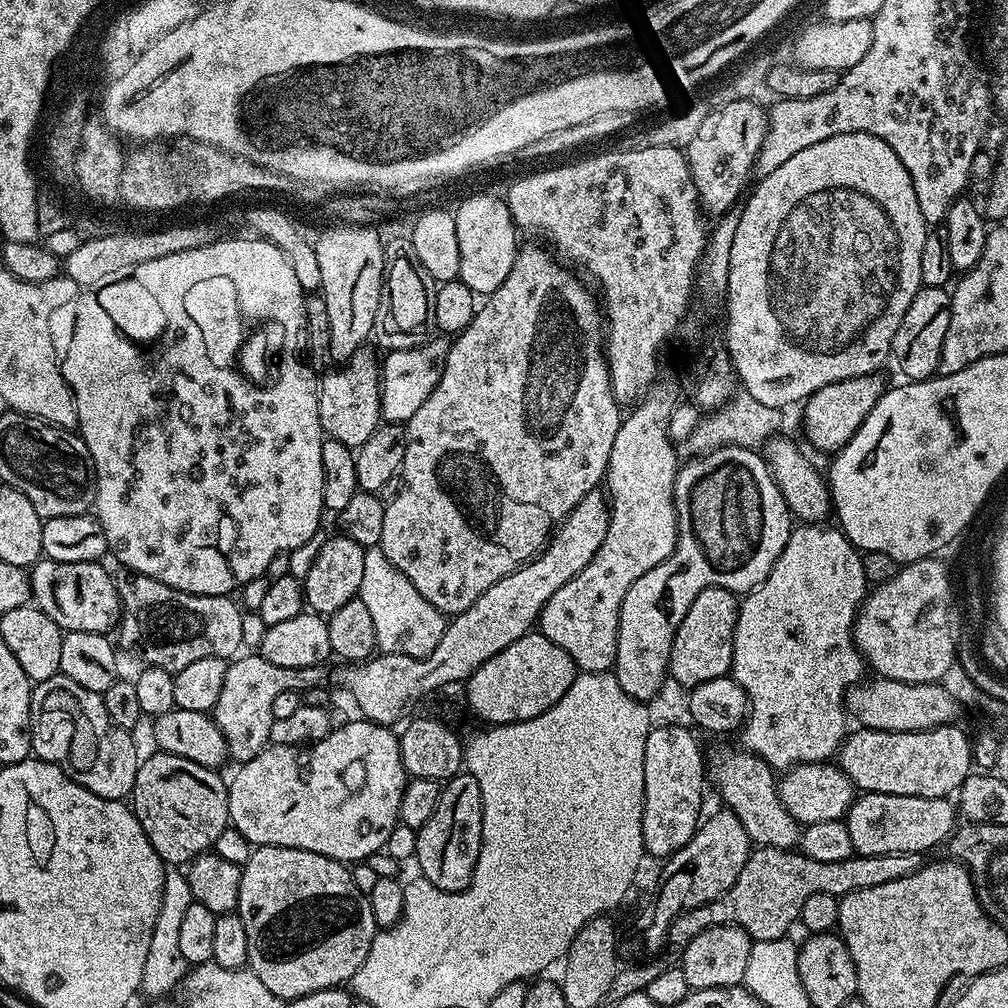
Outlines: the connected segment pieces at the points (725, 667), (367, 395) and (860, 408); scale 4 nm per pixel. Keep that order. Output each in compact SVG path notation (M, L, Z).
M707 588L698 594L698 598L694 598L672 639L667 666L671 679L673 676L678 683L685 684L685 689L691 690L702 682L710 682L710 678L731 673L737 611L737 593L725 588Z
M368 350L355 352L337 372L323 373L320 380L320 401L318 414L320 425L325 437L342 442L353 450L361 448L381 427L382 413L380 410L380 374L382 371L378 360Z
M883 375L859 376L846 378L842 382L834 382L830 386L822 386L813 396L803 401L804 436L820 452L835 454L854 438L854 434L862 426L862 422L874 410L880 397L886 391Z

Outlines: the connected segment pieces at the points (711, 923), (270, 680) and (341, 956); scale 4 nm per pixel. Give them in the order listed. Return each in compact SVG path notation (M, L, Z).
M757 847L749 851L746 866L742 866L742 874L738 874L738 882L713 901L706 902L694 909L688 909L675 917L668 926L667 947L673 948L676 954L682 954L686 946L702 930L736 924L753 941L782 939L789 935L792 923L800 918L800 911L810 894L830 894L842 897L847 892L866 890L870 886L882 886L882 882L894 882L898 878L906 878L924 867L925 853L907 852L906 854L878 854L877 856L858 856L853 854L842 862L814 862L814 858L804 855L799 850L782 848Z
M262 655L243 656L229 663L218 702L210 713L226 738L229 757L236 762L254 759L269 743L274 698L288 690L288 684L308 684L308 672L280 672L282 666L266 662Z
M261 844L253 847L248 861L240 869L240 889L238 890L238 902L236 912L242 918L242 926L246 926L246 946L248 947L247 967L262 980L263 985L276 994L278 998L287 1002L297 1000L311 992L326 990L327 988L338 988L349 983L355 972L366 962L366 954L370 954L370 946L374 942L378 931L374 922L374 914L370 910L368 898L354 886L354 878L351 871L341 861L314 854L310 850L298 850L297 848L283 848L273 844Z

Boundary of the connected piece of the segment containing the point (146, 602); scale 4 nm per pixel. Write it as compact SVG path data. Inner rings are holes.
M128 570L123 574L115 577L120 595L119 647L129 648L147 667L175 674L198 658L228 660L241 651L244 616L231 595L186 594L141 572Z

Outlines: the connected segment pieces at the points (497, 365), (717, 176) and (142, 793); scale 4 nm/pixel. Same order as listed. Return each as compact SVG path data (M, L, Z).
M536 242L528 243L532 244L525 248L523 245L517 251L516 261L506 282L502 282L502 286L498 286L498 290L494 290L483 301L481 308L479 305L475 309L472 321L451 341L439 386L406 421L406 454L402 479L399 481L400 489L397 490L396 497L392 501L389 499L384 505L382 538L378 547L385 552L392 565L414 584L418 593L448 618L453 618L467 607L473 606L475 600L499 579L506 578L544 551L554 529L563 523L578 506L578 502L592 490L601 487L608 471L610 446L614 446L614 434L618 434L620 429L622 408L612 393L601 305L595 295L584 296L584 288L580 285L581 277L575 271L557 263L547 247Z
M754 100L726 101L706 114L705 121L686 147L690 174L705 213L723 214L737 207L749 187L748 179L753 179L756 155L766 133L767 111Z
M159 750L153 753L140 761L130 807L165 865L187 866L195 856L215 849L218 834L230 827L228 784L217 769L198 766L198 762L178 754Z

